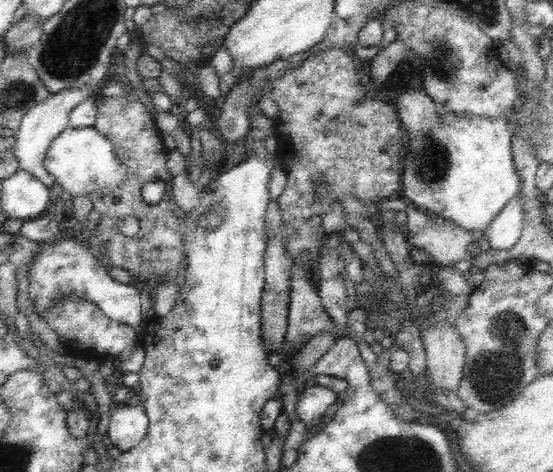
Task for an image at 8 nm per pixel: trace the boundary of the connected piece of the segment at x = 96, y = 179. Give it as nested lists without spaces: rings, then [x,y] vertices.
[[[93,126],[65,130],[50,144],[44,158],[44,166],[55,182],[61,184],[63,192],[74,196],[90,195],[112,184],[126,180],[126,167],[118,161],[114,146]]]

